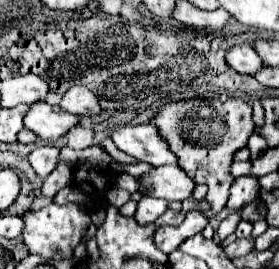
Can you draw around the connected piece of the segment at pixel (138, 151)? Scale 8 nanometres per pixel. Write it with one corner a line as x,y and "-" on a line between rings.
154,124
116,128
112,134
112,140
120,150
124,150
130,156
134,156
142,162
148,162
152,166
178,164
178,156
174,156
174,152
170,152
166,138
160,136
160,132
158,132
158,128
154,128

